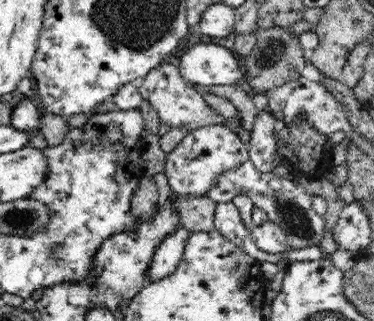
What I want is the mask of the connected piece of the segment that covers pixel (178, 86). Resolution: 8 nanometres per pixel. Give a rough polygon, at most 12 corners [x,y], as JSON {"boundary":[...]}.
{"boundary":[[174,60],[152,69],[137,89],[172,129],[229,123]]}

